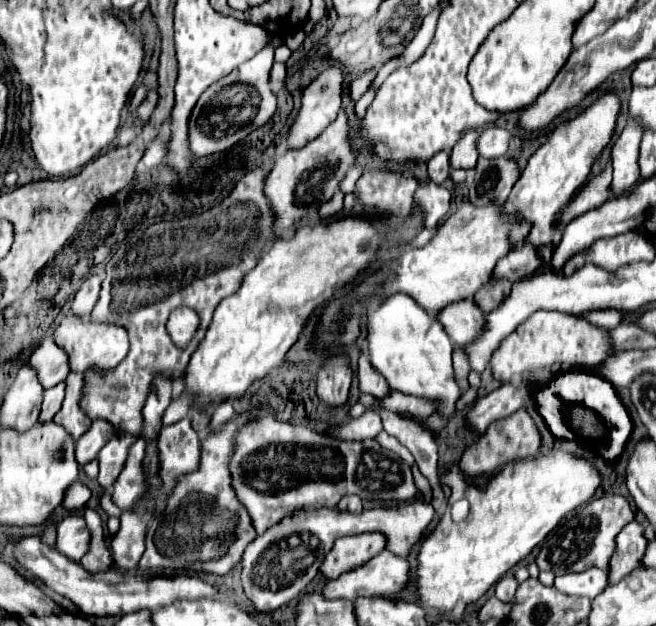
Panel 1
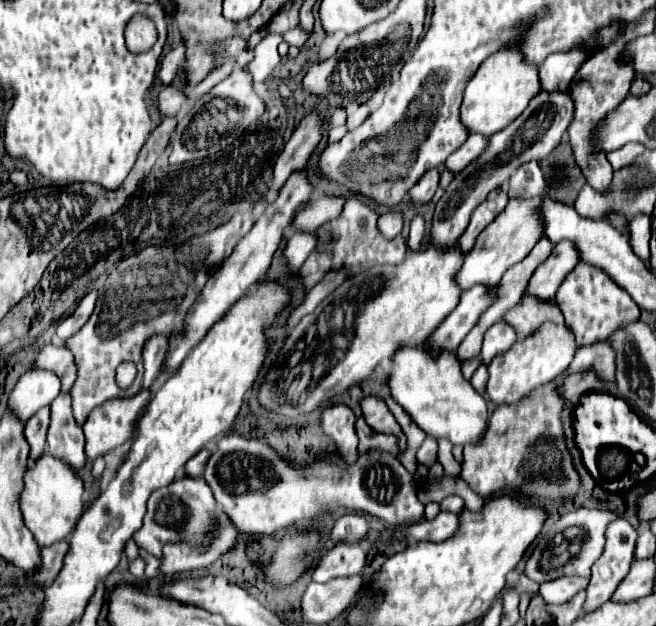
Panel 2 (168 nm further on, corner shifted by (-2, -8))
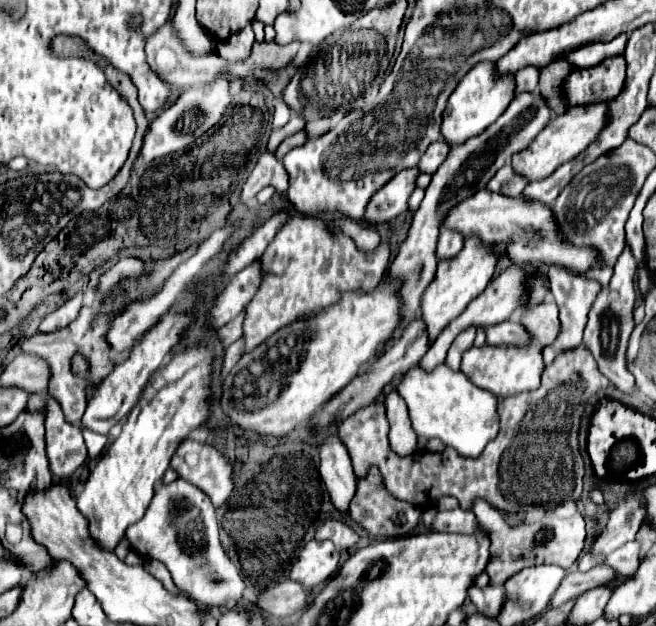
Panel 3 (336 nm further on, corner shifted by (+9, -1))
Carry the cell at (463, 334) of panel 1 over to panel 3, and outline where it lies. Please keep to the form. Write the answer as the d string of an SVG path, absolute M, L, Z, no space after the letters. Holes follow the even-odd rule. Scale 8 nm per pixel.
M504 320L486 328L486 342L494 346L526 346L530 342L530 334L524 326L520 326L520 322Z

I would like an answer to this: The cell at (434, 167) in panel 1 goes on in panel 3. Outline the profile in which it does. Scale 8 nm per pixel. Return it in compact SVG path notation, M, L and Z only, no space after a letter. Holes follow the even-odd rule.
M408 168L396 174L388 184L384 184L368 202L366 212L362 216L368 224L382 224L388 220L394 220L402 212L408 210L408 198L412 190L416 188L418 170Z

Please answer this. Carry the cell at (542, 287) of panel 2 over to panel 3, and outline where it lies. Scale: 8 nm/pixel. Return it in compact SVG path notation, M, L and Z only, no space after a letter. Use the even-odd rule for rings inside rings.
M510 266L508 270L504 270L502 274L498 274L488 286L486 286L486 290L478 296L478 298L474 298L468 306L466 306L466 310L458 316L458 318L454 318L442 332L440 332L440 336L434 340L434 344L428 348L428 352L424 354L424 358L418 362L418 366L422 368L422 370L434 370L438 364L442 364L444 360L446 360L446 352L448 352L448 348L450 348L450 344L454 342L454 338L462 332L462 330L466 330L468 326L492 326L492 324L500 324L500 322L504 322L504 320L508 320L512 314L514 314L514 310L518 310L520 306L524 306L524 302L526 302L526 286L524 286L524 278L526 278L526 274L520 270L520 266Z

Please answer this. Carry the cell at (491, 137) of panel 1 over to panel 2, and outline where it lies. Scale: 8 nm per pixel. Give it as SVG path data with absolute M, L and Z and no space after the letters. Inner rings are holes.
M473 133L469 135L469 139L465 141L463 147L459 147L447 161L445 161L445 167L459 173L463 171L471 161L475 161L485 149L487 149L487 141L489 137L487 135L481 135L481 133Z

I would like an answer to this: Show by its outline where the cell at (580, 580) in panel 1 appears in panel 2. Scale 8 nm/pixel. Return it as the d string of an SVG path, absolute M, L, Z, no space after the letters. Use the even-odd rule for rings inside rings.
M559 577L555 581L547 581L539 587L539 595L547 603L567 603L575 593L587 589L587 579L583 577Z

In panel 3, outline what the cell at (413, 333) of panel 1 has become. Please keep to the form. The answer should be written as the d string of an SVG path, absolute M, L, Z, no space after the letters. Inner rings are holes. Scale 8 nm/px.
M444 364L432 372L414 366L414 370L406 372L398 392L408 404L412 426L420 438L438 438L458 454L476 458L482 454L486 444L498 436L498 398L474 386L462 372L448 370Z

